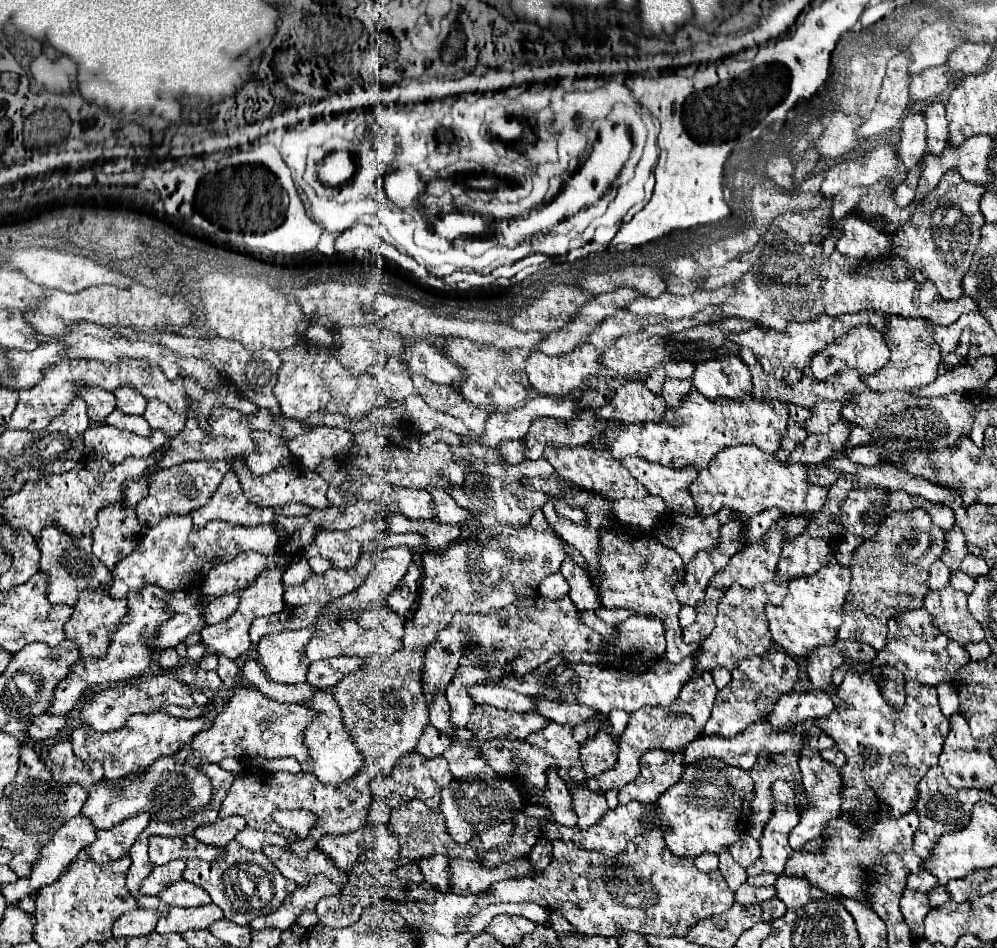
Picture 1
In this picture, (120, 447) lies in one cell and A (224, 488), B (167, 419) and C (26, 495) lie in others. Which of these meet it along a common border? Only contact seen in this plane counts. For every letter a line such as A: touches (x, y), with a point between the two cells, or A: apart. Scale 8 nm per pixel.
A: apart
B: touches (161, 430)
C: touches (123, 459)

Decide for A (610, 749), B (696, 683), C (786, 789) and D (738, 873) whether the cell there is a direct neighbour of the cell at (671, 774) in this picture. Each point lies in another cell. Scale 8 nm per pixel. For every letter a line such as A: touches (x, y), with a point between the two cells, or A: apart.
A: apart
B: touches (642, 757)
C: apart
D: apart

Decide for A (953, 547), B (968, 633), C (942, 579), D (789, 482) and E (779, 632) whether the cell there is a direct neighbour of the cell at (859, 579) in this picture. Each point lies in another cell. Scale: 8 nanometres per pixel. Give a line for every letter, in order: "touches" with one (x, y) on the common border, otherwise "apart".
A: touches (944, 545)
B: touches (924, 596)
C: touches (929, 572)
D: apart
E: touches (844, 600)

